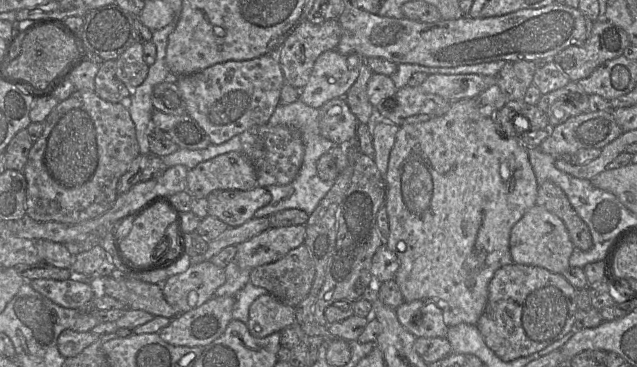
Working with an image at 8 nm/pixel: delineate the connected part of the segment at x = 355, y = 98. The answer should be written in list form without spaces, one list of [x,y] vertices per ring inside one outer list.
[[[363,63],[359,69],[358,78],[344,97],[359,123],[372,124],[377,119],[376,108],[367,95],[367,84],[372,74],[371,68]]]

